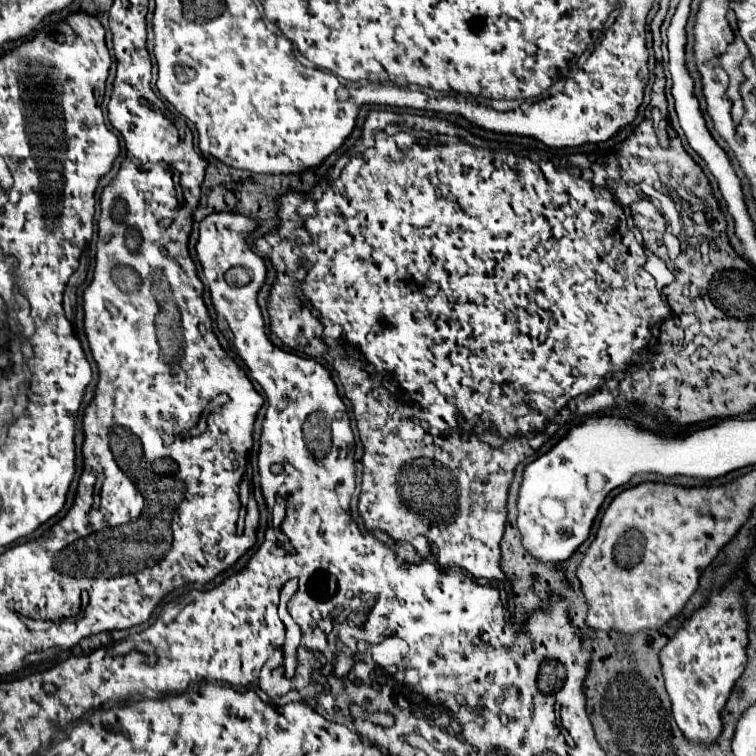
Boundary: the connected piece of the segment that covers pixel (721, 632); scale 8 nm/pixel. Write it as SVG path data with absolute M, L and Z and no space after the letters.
M736 578L730 586L712 594L708 606L694 612L660 652L666 690L672 700L672 716L692 744L710 746L722 734L720 714L746 666L746 612L740 598L742 588L744 580Z

